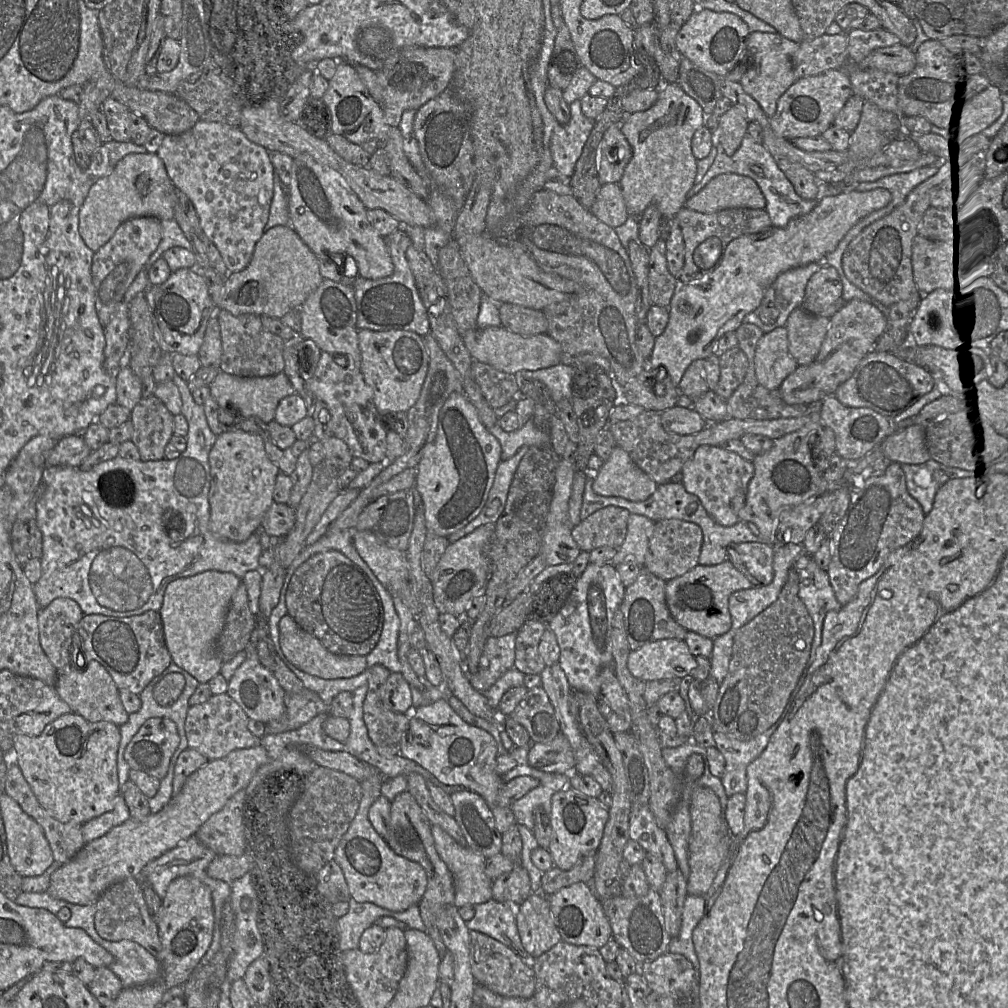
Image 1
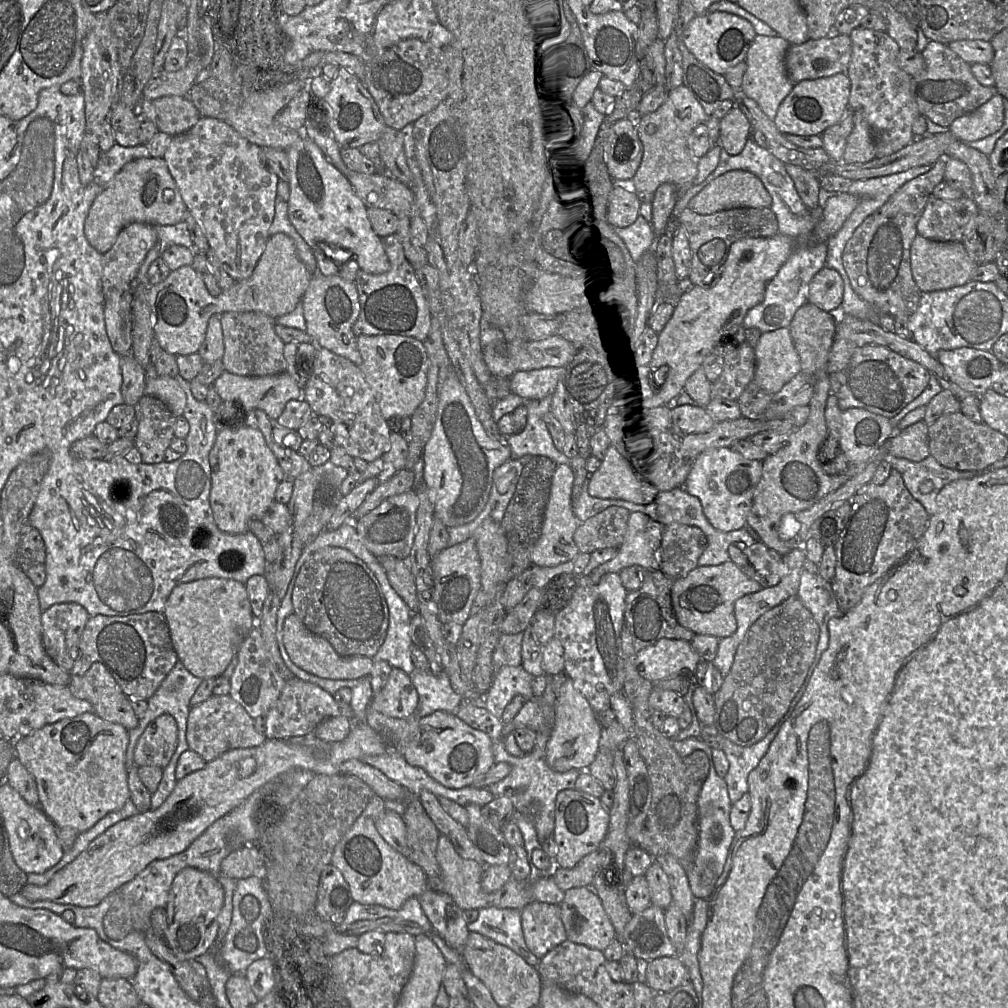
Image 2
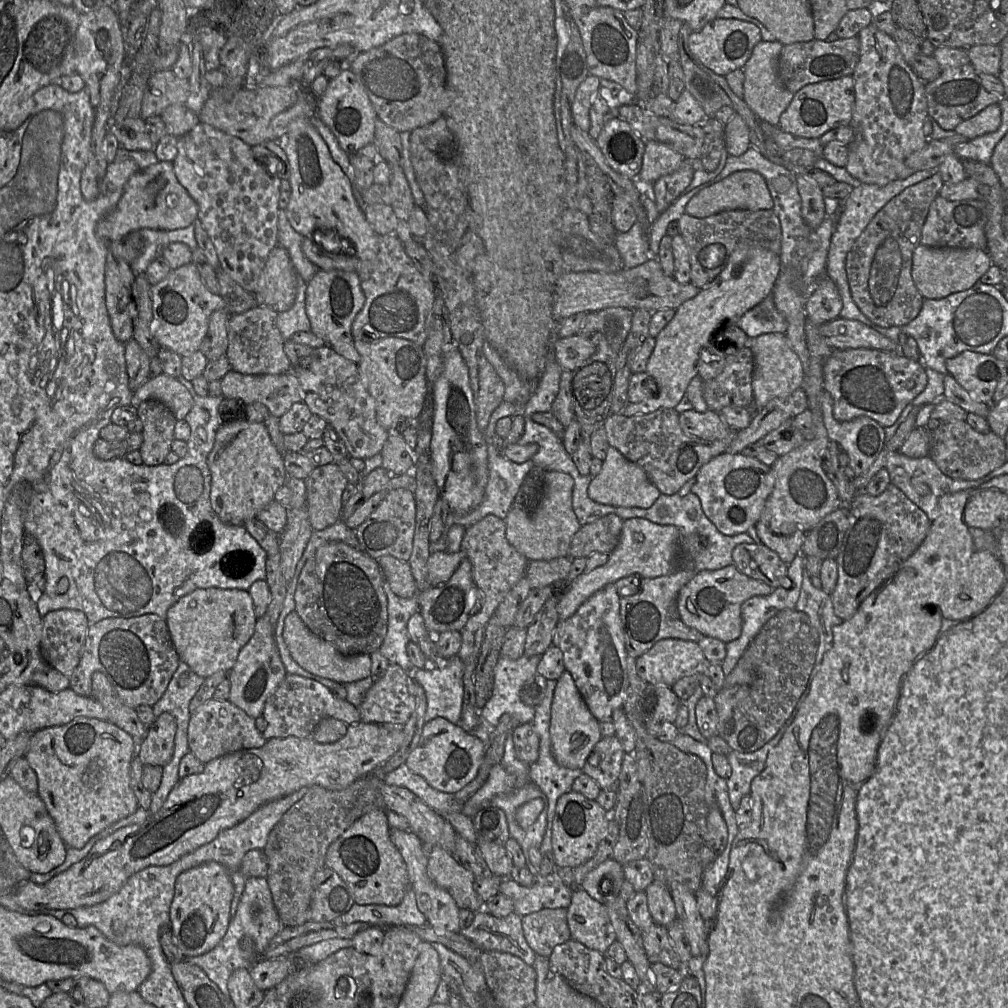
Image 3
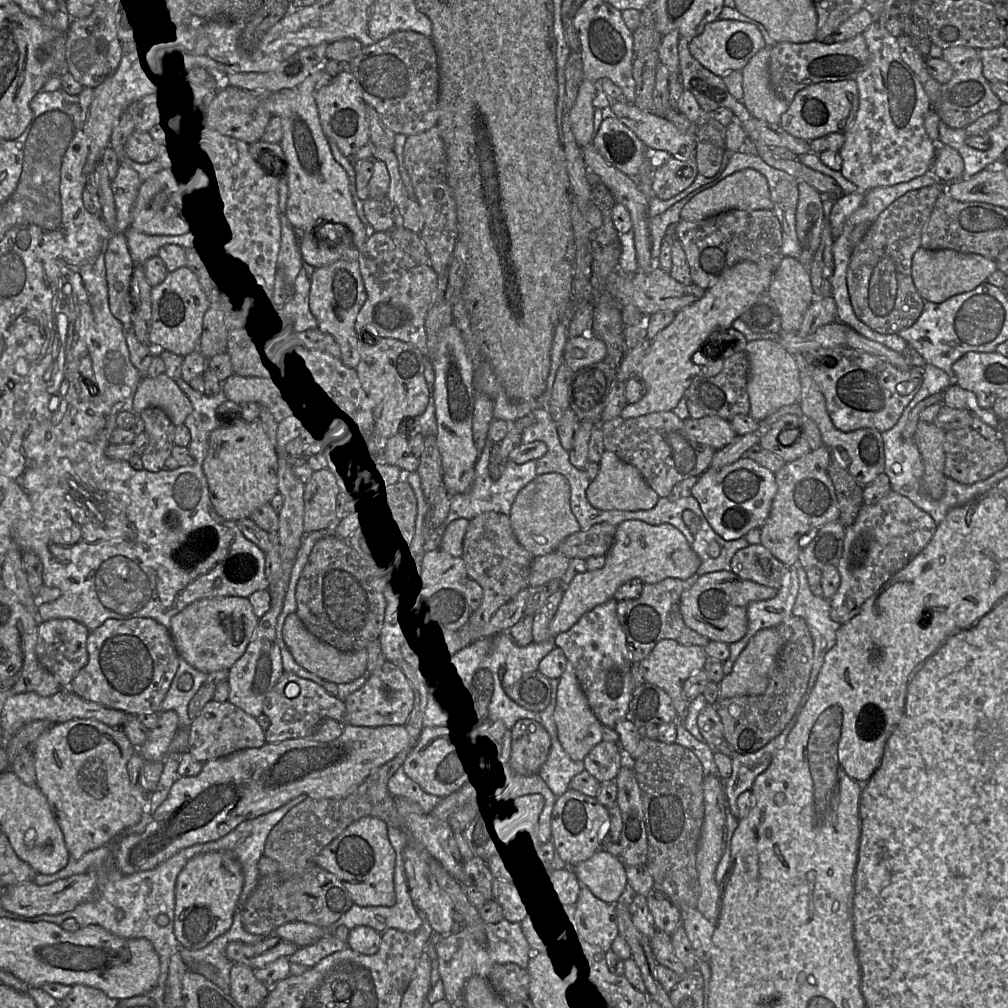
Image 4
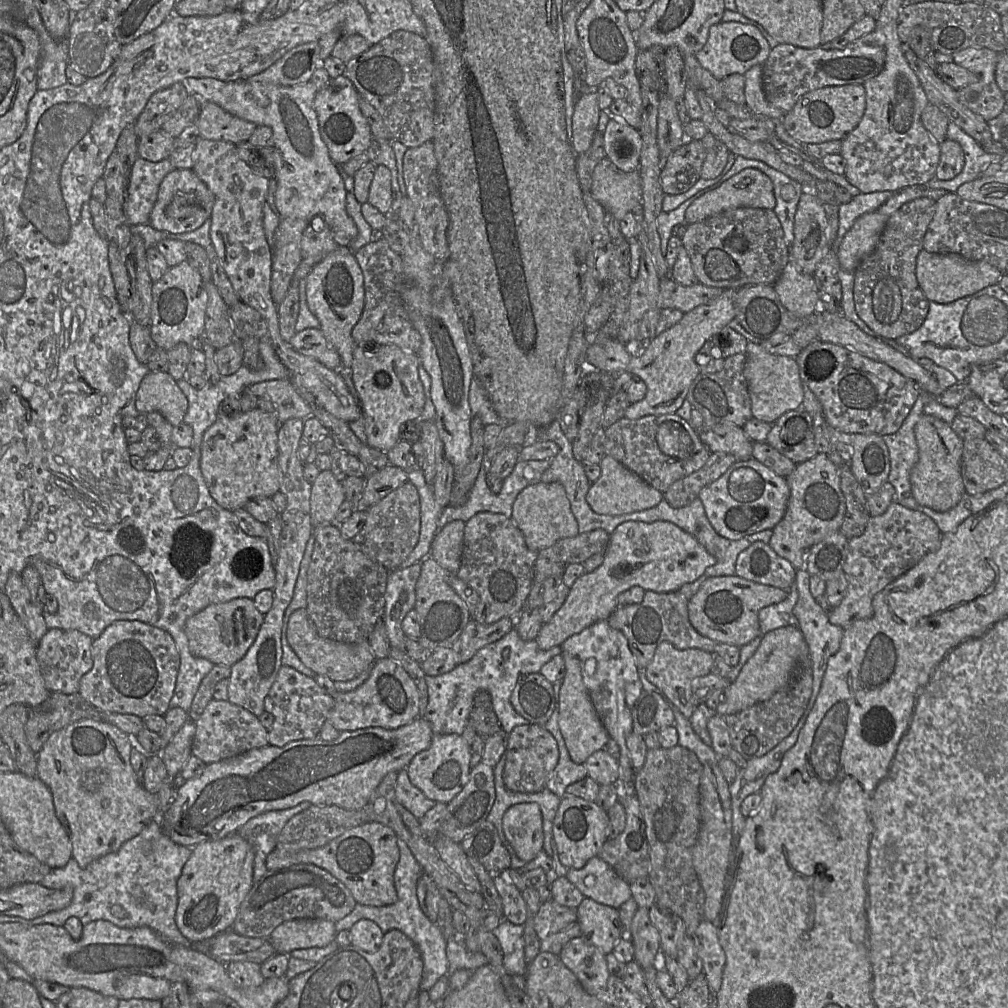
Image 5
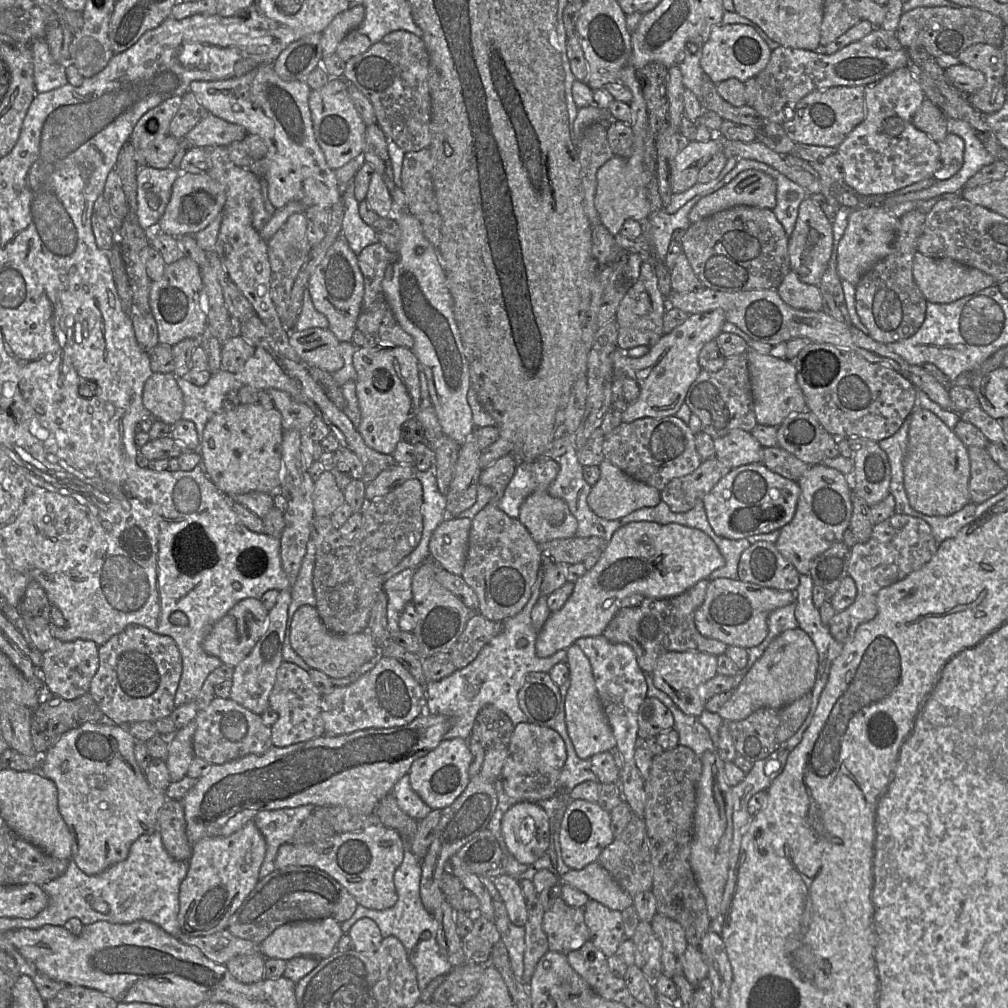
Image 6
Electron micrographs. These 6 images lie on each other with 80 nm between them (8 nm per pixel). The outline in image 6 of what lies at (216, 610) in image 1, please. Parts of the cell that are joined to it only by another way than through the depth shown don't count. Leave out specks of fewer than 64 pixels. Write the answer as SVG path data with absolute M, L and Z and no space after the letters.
M245 598L239 601L214 623L203 640L203 649L207 654L219 658L225 665L235 667L248 655L263 634L268 612L259 599Z

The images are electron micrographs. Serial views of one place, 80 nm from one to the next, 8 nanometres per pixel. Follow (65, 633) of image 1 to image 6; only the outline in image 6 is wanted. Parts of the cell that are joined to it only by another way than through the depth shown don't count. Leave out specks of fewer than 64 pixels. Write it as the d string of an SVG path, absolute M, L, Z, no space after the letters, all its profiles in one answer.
M54 638L48 650L42 653L40 672L44 689L63 699L75 699L88 693L91 679L99 666L98 645L91 640L77 639L63 642Z

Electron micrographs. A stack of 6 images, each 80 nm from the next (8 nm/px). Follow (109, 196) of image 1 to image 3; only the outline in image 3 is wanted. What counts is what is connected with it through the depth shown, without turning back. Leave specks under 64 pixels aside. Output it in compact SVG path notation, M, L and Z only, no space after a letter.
M159 161L130 177L116 206L98 222L96 233L107 243L117 242L130 232L143 228L175 230L188 227L198 220L198 212L198 204L178 181L173 163Z

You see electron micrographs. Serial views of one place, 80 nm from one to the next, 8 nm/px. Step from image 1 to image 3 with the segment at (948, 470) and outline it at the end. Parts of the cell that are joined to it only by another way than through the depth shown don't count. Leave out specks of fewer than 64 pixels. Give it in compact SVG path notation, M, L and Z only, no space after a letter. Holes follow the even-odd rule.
M899 451L888 452L885 468L890 475L891 483L898 487L908 499L922 509L931 522L934 521L939 515L938 501L941 496L978 487L981 485L982 480L982 478L976 480L950 478L942 473L929 455L923 458L909 458L901 454ZM921 482L926 483L930 487L930 494L921 495L918 493L916 490L916 485Z

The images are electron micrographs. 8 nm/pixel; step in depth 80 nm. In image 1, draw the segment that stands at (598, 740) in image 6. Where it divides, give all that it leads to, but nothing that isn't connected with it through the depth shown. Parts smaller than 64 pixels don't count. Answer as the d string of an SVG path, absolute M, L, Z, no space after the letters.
M562 733L549 743L532 743L528 752L528 763L548 773L575 773L574 754Z

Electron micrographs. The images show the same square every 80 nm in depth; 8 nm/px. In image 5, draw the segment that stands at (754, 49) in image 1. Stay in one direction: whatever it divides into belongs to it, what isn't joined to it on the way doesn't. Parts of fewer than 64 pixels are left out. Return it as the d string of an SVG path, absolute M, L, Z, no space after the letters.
M763 65L751 67L745 74L745 105L755 114L783 119L785 112L770 104L763 90Z

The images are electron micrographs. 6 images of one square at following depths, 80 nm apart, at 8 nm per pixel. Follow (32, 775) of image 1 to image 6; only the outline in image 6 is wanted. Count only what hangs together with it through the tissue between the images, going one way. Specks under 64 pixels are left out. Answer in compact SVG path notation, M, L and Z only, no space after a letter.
M108 720L86 722L63 733L45 754L39 754L42 758L39 771L57 787L58 809L72 836L71 858L87 875L100 874L125 860L135 840L158 829L158 814L167 796L165 791L148 783L135 759L135 742L126 726Z

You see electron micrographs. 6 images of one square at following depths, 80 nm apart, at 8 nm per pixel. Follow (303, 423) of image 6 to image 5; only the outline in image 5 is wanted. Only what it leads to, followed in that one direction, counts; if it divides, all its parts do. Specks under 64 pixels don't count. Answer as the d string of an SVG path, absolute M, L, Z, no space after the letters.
M290 379L268 380L249 385L244 392L268 398L274 405L280 424L291 418L306 419L312 409L298 394Z

